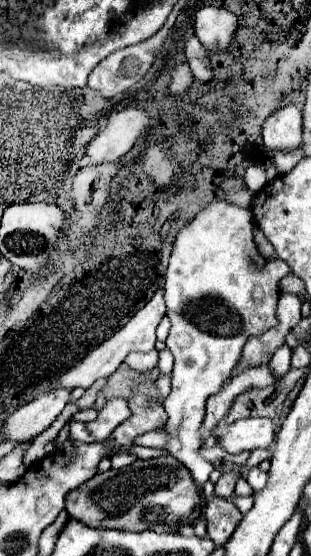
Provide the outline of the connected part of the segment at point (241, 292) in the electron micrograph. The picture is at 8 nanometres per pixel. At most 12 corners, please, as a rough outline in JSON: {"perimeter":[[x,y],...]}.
{"perimeter":[[214,202],[164,274],[166,450],[202,486],[204,404],[278,324],[284,260]]}

